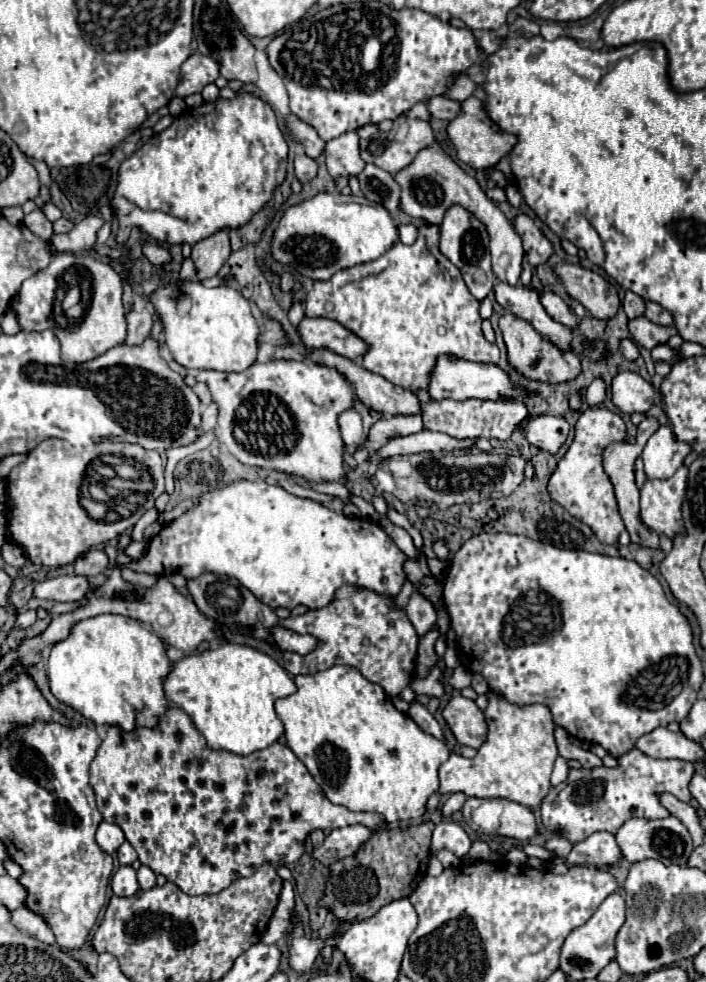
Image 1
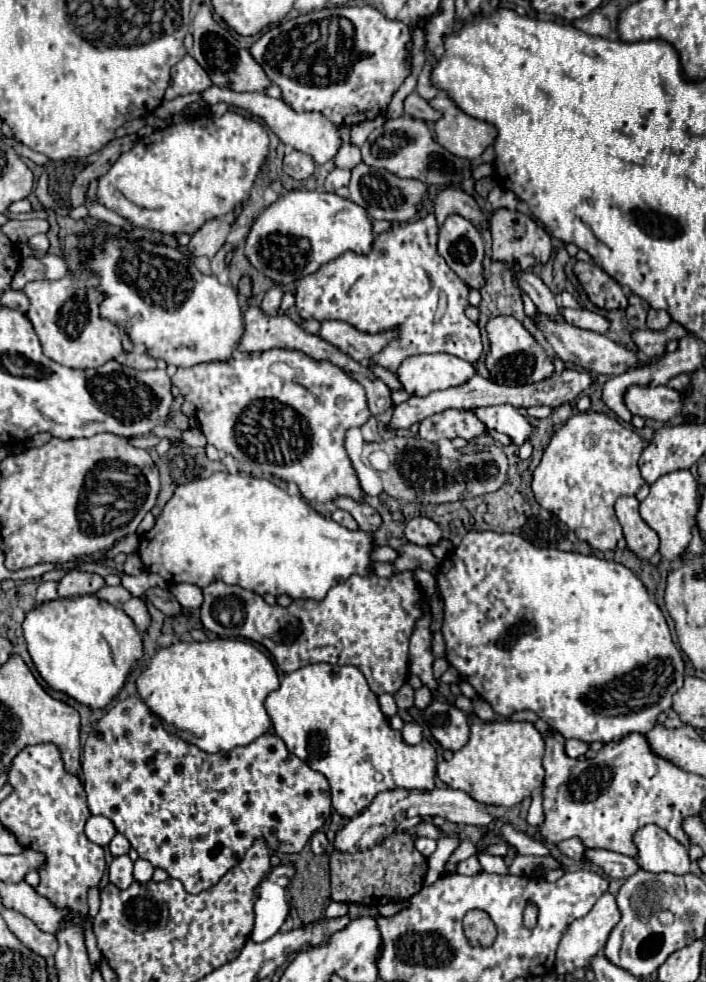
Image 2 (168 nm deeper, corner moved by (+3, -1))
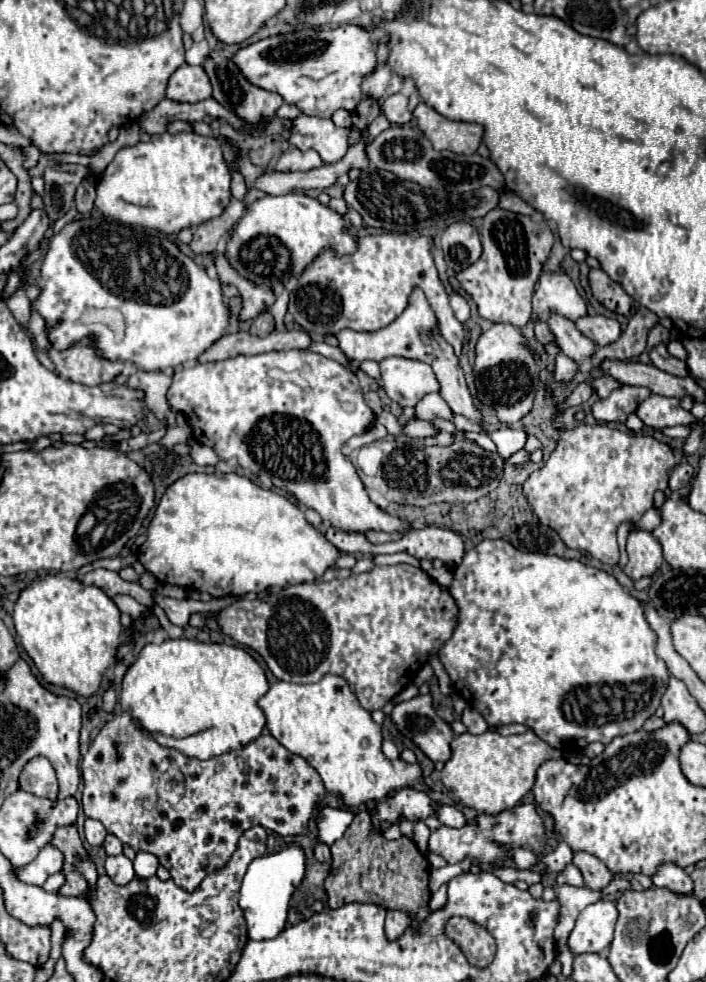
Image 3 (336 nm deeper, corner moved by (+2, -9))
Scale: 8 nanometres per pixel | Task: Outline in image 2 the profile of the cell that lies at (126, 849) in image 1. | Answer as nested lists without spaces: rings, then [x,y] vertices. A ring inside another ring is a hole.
[[[116,834],[114,838],[112,838],[112,842],[110,842],[110,852],[112,852],[112,856],[116,858],[116,856],[124,856],[124,854],[128,854],[130,852],[130,842],[128,842],[128,838],[126,836],[122,836],[122,834]]]

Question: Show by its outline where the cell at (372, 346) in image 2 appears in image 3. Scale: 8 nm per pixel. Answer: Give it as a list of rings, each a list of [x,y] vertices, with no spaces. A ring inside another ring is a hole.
[[[413,288],[409,296],[407,308],[391,322],[389,326],[375,330],[375,332],[357,332],[357,330],[341,330],[337,334],[339,348],[345,352],[345,356],[353,362],[363,362],[363,360],[375,360],[381,362],[383,358],[389,356],[401,356],[401,358],[413,358],[429,364],[439,380],[439,394],[443,394],[443,400],[449,404],[449,408],[457,414],[463,414],[467,420],[479,424],[481,414],[475,410],[475,404],[471,400],[471,394],[467,390],[463,370],[459,366],[459,358],[455,356],[453,348],[443,340],[437,328],[437,318],[423,294],[421,288]]]

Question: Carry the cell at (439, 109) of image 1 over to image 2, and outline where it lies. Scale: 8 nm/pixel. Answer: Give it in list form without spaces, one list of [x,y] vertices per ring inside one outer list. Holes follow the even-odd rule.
[[[412,92],[412,94],[406,98],[404,110],[406,110],[406,114],[410,114],[412,118],[418,118],[418,120],[424,120],[424,122],[436,122],[436,120],[440,120],[440,116],[442,116],[438,110],[434,110],[434,108],[430,106],[428,100],[424,100],[422,96],[418,96],[416,92]]]

